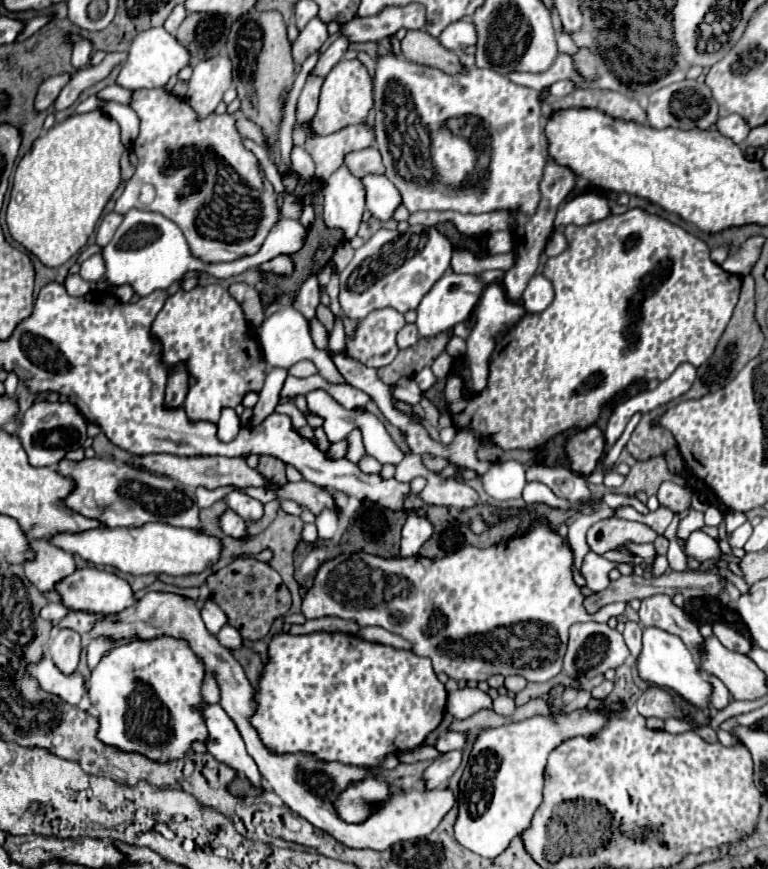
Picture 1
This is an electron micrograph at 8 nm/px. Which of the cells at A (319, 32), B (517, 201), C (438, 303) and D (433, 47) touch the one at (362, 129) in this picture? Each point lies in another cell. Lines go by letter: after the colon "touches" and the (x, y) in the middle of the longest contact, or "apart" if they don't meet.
A: apart
B: touches (375, 135)
C: apart
D: apart

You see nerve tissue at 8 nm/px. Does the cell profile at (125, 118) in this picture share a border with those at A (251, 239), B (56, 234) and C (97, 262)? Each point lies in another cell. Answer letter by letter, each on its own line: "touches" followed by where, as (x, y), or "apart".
A: touches (138, 126)
B: touches (118, 126)
C: apart

